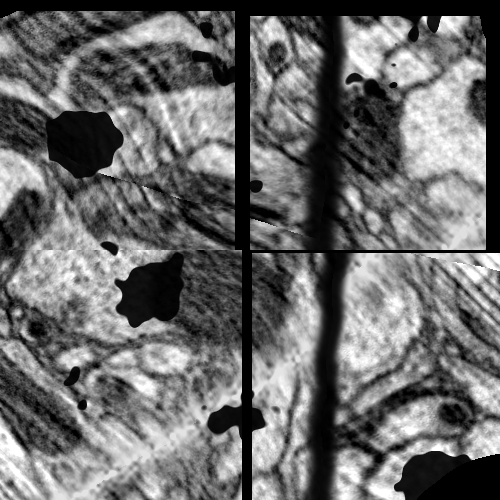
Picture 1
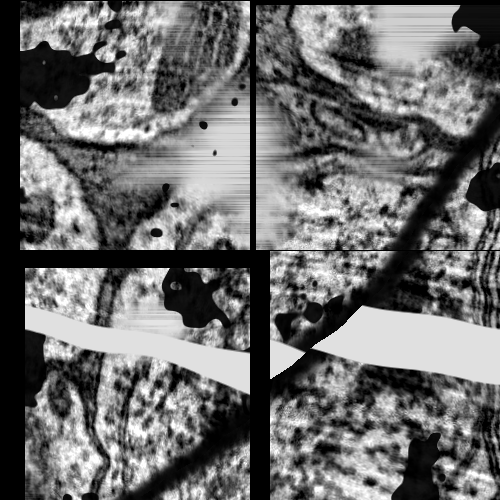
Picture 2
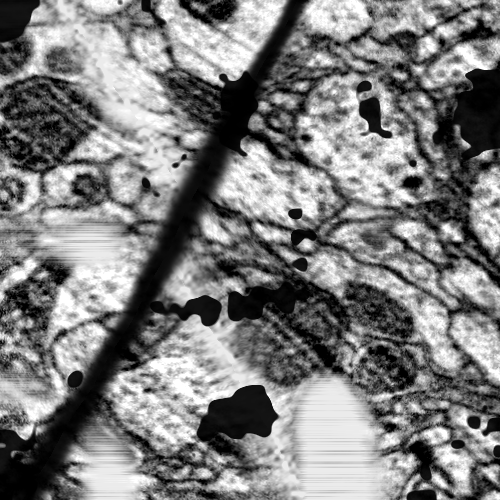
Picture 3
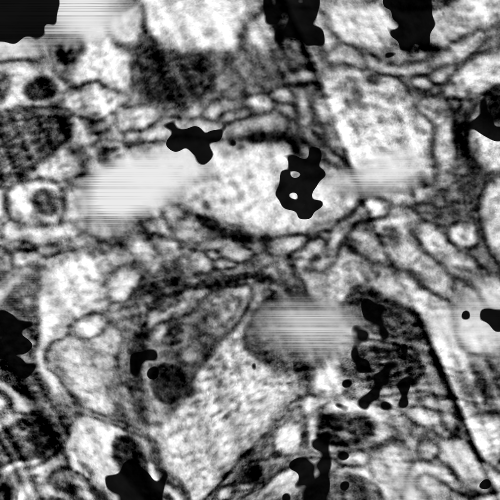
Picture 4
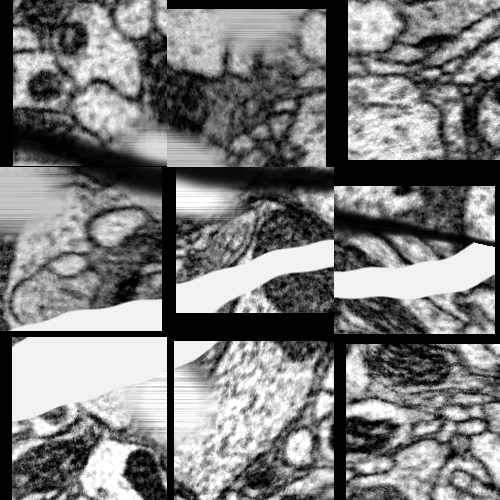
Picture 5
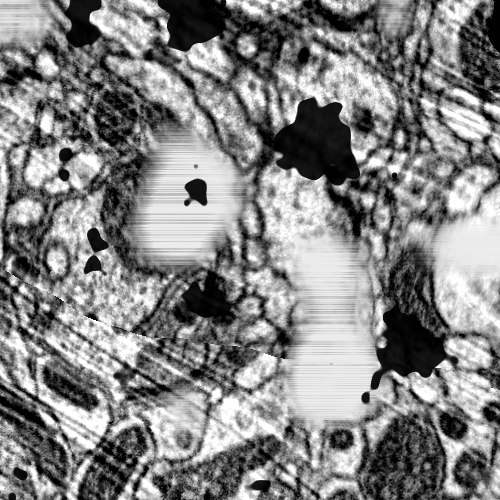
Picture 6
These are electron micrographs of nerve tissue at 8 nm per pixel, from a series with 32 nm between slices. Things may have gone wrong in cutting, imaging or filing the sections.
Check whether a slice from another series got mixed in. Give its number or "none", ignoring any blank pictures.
2

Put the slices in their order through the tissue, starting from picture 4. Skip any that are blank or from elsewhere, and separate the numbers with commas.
4, 5, 3, 1, 6

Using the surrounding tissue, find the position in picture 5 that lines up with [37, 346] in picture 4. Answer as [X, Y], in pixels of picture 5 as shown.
[5, 288]

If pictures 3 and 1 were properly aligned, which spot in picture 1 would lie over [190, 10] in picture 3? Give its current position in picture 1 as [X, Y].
[472, 91]

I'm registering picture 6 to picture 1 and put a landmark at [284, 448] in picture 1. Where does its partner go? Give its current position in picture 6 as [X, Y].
[180, 75]

